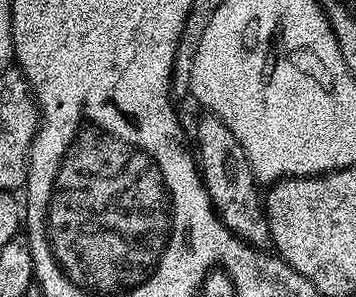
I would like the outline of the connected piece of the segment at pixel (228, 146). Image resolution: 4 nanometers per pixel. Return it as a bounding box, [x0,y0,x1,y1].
[195,114,273,249]

